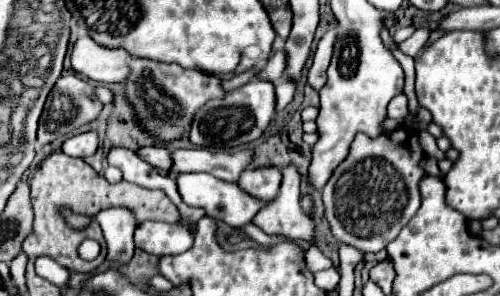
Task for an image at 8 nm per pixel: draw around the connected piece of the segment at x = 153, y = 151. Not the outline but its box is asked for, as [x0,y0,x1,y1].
[136,146,170,170]

